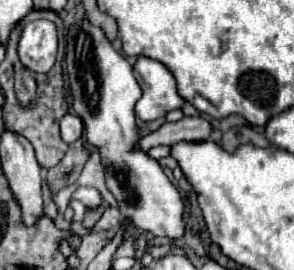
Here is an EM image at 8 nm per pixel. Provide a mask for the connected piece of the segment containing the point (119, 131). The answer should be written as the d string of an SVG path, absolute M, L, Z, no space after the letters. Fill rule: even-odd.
M84 19L68 31L66 73L70 81L72 109L84 123L86 143L100 153L106 187L116 197L122 217L156 237L182 237L184 203L180 193L164 175L160 163L140 149L142 135L136 125L134 105L142 97L142 89L132 75L132 65L110 45L100 27L94 27Z

